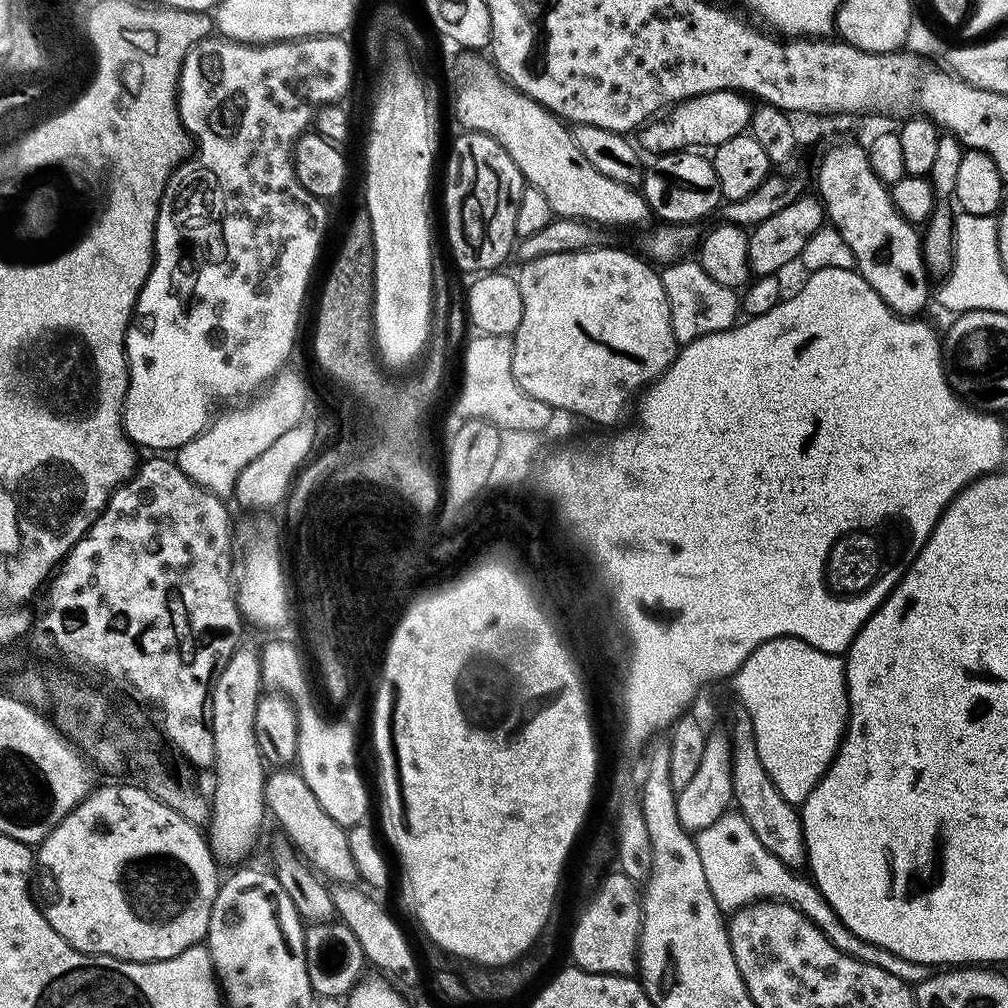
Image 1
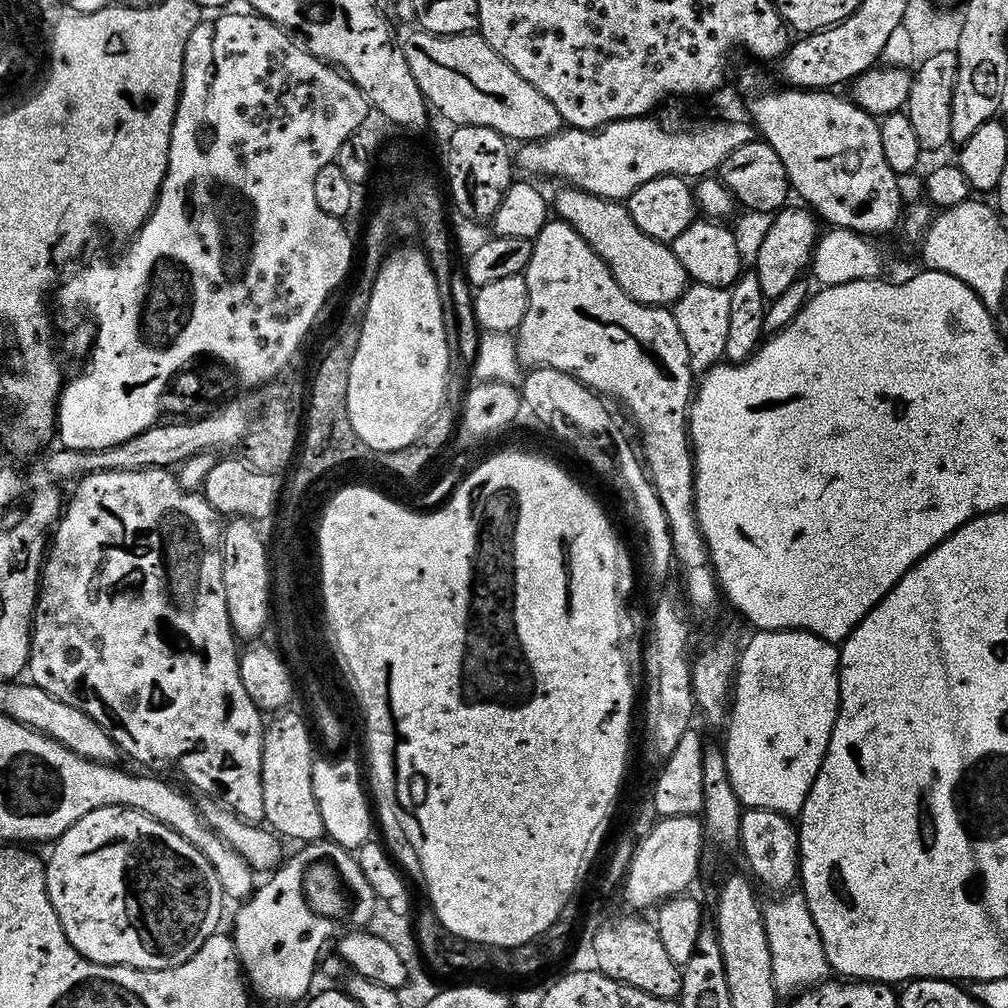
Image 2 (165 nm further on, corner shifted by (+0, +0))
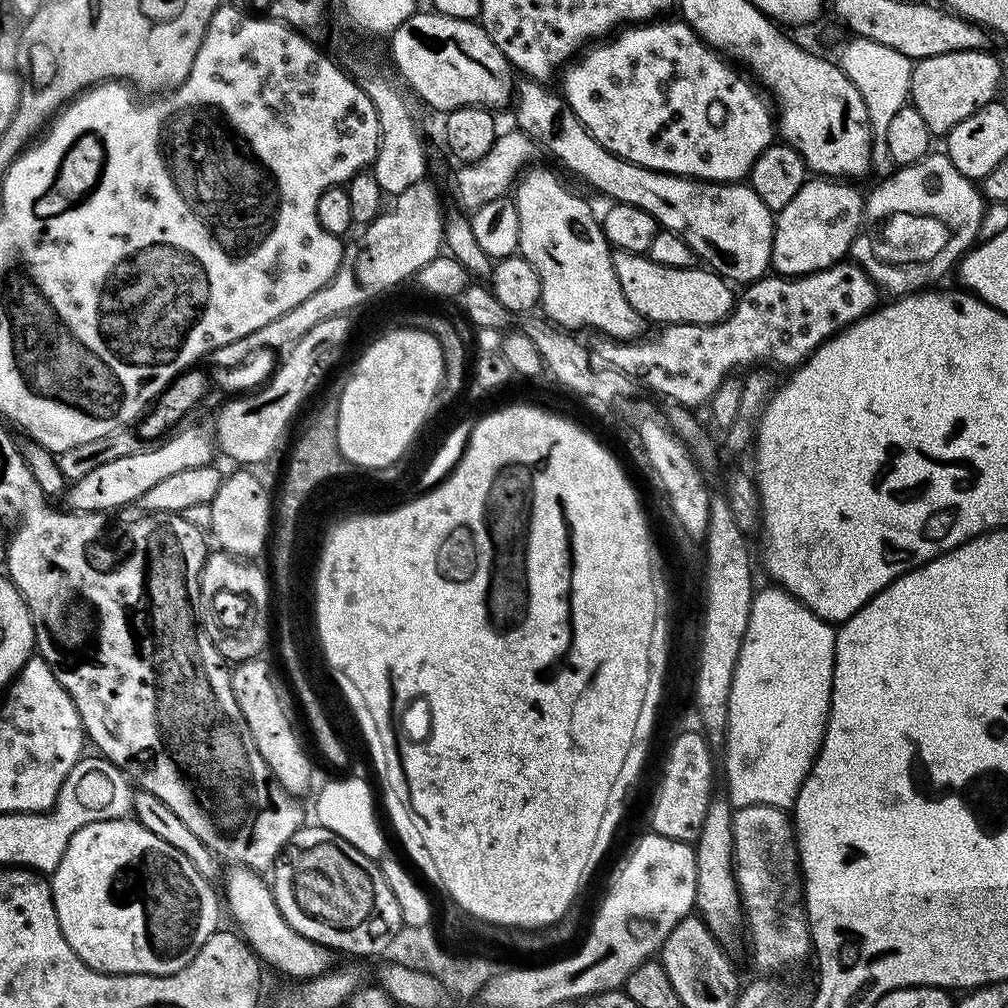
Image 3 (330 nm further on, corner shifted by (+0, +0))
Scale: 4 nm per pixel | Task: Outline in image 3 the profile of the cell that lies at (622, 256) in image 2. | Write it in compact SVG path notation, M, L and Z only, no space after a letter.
M613 251L614 274L618 274L618 282L622 285L622 294L626 294L626 302L638 310L645 321L657 320L657 325L665 324L717 324L725 320L732 311L734 303L733 285L718 272L713 272L704 266L690 268L671 268L654 262L647 254L638 252Z

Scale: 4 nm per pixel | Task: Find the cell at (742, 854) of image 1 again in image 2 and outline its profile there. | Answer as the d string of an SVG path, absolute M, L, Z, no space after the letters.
M792 890L787 894L777 895L768 905L763 905L762 911L777 993L796 994L821 983L829 975L830 969L824 943L818 934L818 926L814 926L814 918L810 914L803 891Z

